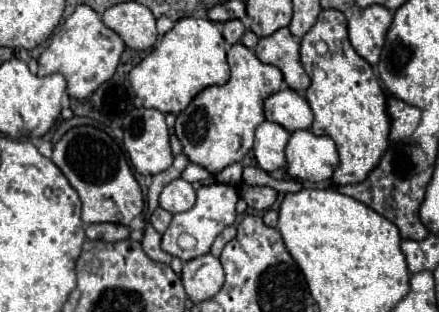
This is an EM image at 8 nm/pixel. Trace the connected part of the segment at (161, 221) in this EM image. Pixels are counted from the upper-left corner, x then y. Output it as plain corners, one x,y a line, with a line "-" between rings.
157,208
153,214
151,214
151,224
153,224
153,228
159,232
159,234
163,234
165,230
167,230
167,226
169,226
169,222
171,222
171,218
173,218
173,214
171,212
167,212
167,210
163,210
163,208

